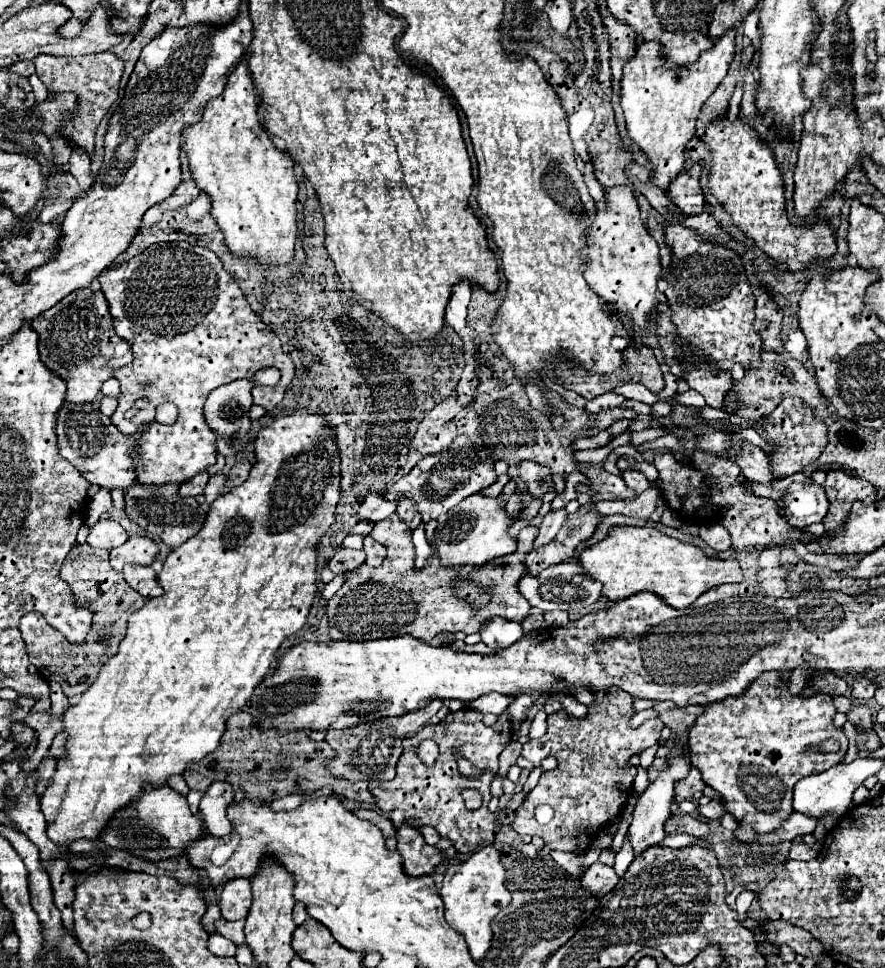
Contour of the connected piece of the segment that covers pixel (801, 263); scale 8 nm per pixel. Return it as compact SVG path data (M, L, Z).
M741 119L717 121L707 127L705 145L711 153L709 191L719 199L723 209L731 215L737 229L755 241L761 251L773 261L781 263L787 273L799 273L815 259L829 259L837 245L835 235L827 223L815 223L811 227L793 227L785 215L783 175L773 159L769 147L759 143L761 137Z

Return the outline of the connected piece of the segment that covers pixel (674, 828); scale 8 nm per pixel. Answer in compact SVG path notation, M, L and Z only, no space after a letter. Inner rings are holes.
M680 814L672 815L664 825L664 829L670 834L677 833L687 833L690 835L695 835L695 837L707 837L713 833L711 825L709 823L703 823L695 817L691 817L689 814Z

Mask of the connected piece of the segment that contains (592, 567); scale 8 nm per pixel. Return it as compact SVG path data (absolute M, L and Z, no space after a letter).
M615 527L603 541L585 547L579 553L579 565L593 579L603 583L603 597L621 601L641 591L657 593L675 609L691 607L691 603L711 587L743 581L737 561L719 561L707 557L699 547L663 535L653 527Z

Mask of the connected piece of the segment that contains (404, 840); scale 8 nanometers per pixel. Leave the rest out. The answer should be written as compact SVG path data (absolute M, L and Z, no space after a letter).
M411 825L397 829L397 851L401 853L405 873L413 877L431 873L443 861L443 851L427 845L421 831Z

